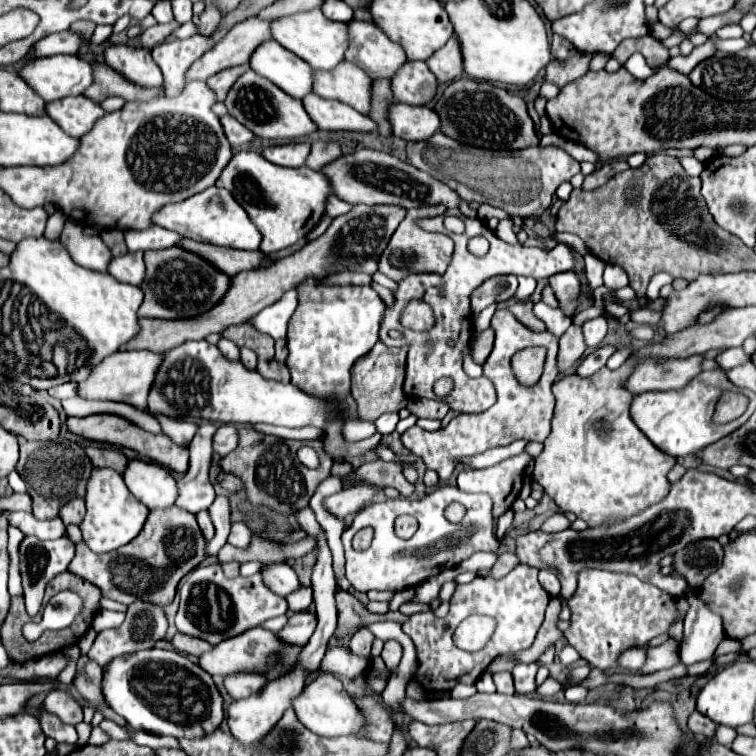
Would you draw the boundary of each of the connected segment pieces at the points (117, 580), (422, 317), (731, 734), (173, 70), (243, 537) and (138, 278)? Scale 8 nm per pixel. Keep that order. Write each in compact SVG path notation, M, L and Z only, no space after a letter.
M179 507L151 509L145 527L125 547L109 553L93 553L83 541L77 543L77 553L69 563L69 571L83 577L85 581L99 587L103 597L119 601L123 605L145 599L151 603L161 603L161 607L173 601L177 583L191 569L205 561L205 539L197 527L195 515L181 511Z
M411 299L401 313L401 325L413 331L427 331L427 327L433 327L433 323L435 323L433 309L421 299Z
M719 725L719 727L717 727L717 735L715 735L715 741L717 741L717 743L721 743L721 745L731 745L735 737L737 737L735 729L725 727L725 725Z
M219 31L213 37L195 35L189 39L173 39L157 45L151 53L155 63L159 65L165 79L165 95L175 97L181 93L185 85L185 71L191 67L195 59L199 59L217 39L221 39L227 31Z
M233 523L227 541L229 541L233 547L245 549L245 547L249 545L249 541L251 541L251 533L249 533L249 529L247 529L243 523Z
M143 251L125 253L121 257L113 257L107 269L115 279L129 283L129 285L141 285L145 277L145 263L143 263Z

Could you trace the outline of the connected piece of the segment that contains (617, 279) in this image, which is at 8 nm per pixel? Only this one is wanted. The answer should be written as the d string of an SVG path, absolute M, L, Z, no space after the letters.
M607 265L605 273L603 273L603 279L605 279L605 287L611 289L611 291L619 291L619 289L629 285L627 273L617 265Z

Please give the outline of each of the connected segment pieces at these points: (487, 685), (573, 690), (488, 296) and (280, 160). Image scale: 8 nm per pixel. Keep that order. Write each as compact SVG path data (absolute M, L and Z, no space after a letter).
M483 673L477 683L475 683L477 691L479 693L495 693L495 685L493 685L493 679L491 679L491 673Z
M582 686L569 687L564 690L566 701L571 703L582 703L586 700L588 690Z
M497 275L487 281L483 281L471 295L471 309L475 315L479 315L485 307L493 303L505 303L509 301L517 291L517 277L513 275Z
M289 143L277 147L265 147L261 153L267 161L283 167L301 167L309 155L309 143Z

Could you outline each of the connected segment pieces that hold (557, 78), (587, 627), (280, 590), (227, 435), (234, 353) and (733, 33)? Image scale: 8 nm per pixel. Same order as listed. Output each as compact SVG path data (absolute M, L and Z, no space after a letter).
M557 35L553 39L555 39L553 45L555 45L555 59L557 60L547 66L545 79L557 83L557 87L563 87L565 83L589 71L591 55L579 53L577 49L573 49L571 43L567 43L565 39L559 39Z
M581 569L577 577L579 577L579 587L577 587L575 595L567 601L567 605L571 609L571 625L563 635L565 635L567 643L573 645L577 649L577 653L583 659L587 659L593 667L599 667L603 671L615 669L617 657L625 649L643 645L643 643L651 641L653 637L667 633L669 625L677 619L675 599L669 593L661 591L659 587L643 583L633 575L621 575L621 573L611 573L611 571L603 571L603 569Z
M287 563L267 565L261 575L263 575L265 585L271 587L271 591L281 595L281 597L287 597L289 593L293 593L299 587L299 579L297 579L295 571Z
M221 425L213 435L213 451L221 457L237 447L237 429L233 425Z
M225 337L219 339L217 347L219 347L219 351L221 351L227 359L239 359L239 349L237 349L237 345L233 345L233 343L227 341Z
M738 24L725 26L716 32L716 36L721 39L740 38L744 35L744 31Z

